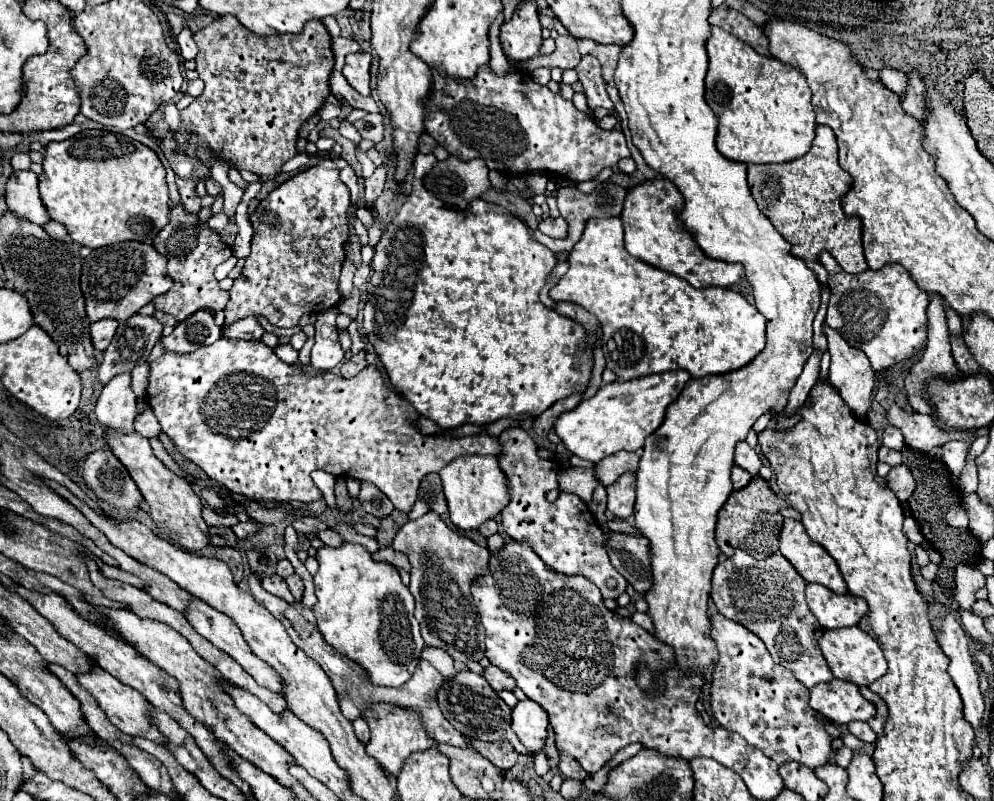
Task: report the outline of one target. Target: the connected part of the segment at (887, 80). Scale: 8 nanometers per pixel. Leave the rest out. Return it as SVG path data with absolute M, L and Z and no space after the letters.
M884 68L884 70L880 70L880 82L888 88L888 90L892 90L894 94L902 94L904 92L904 88L906 88L906 74L904 72L898 72L898 70L894 70L894 68Z

